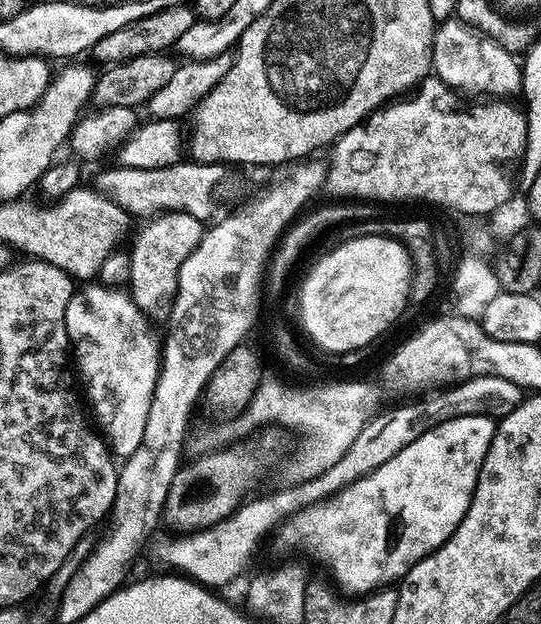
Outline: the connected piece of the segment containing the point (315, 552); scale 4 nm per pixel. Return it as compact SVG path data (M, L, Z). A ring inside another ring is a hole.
M467 416L451 418L427 430L373 472L286 519L279 528L282 546L289 552L306 552L318 560L329 571L332 583L353 598L384 589L393 584L392 580L400 581L424 556L447 543L459 522L463 522L495 428L494 417Z

